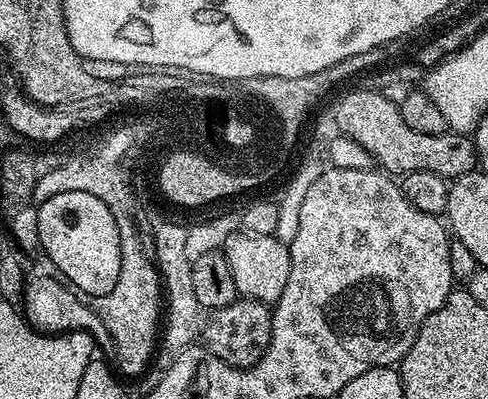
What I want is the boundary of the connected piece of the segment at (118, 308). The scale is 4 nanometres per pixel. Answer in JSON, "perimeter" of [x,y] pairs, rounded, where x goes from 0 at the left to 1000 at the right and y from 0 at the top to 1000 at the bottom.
{"perimeter":[[[293,622],[256,624],[246,634],[246,654],[281,654],[281,674],[246,674],[244,702],[215,742],[156,732],[160,752],[182,777],[191,777],[215,815],[232,850],[232,905],[238,927],[264,950],[297,935],[311,907],[334,764],[334,722],[320,662]]]}

